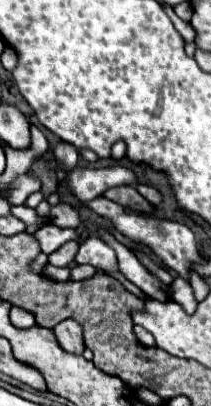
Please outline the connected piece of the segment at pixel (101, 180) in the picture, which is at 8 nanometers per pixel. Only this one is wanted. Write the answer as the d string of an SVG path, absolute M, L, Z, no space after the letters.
M121 165L115 167L103 167L103 169L81 169L75 167L67 175L71 191L79 199L95 199L101 195L101 191L107 191L117 185L137 185L137 175Z

